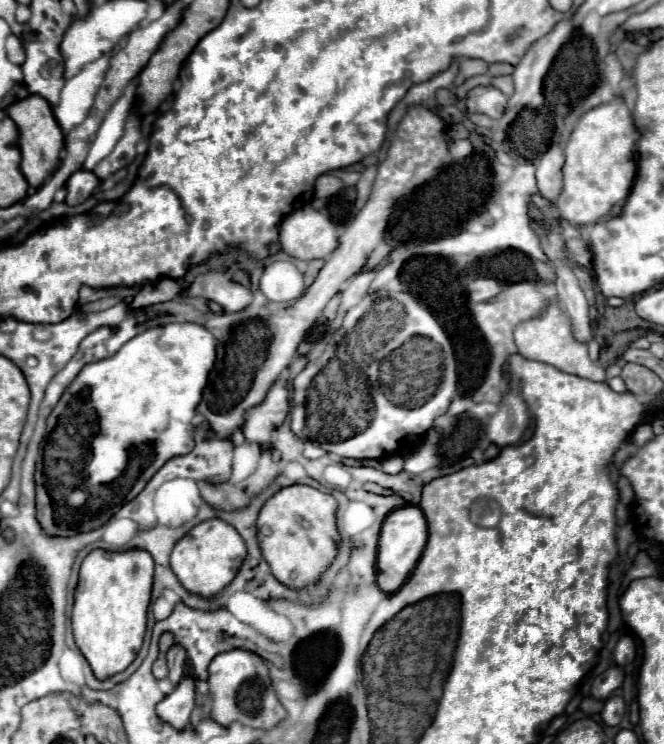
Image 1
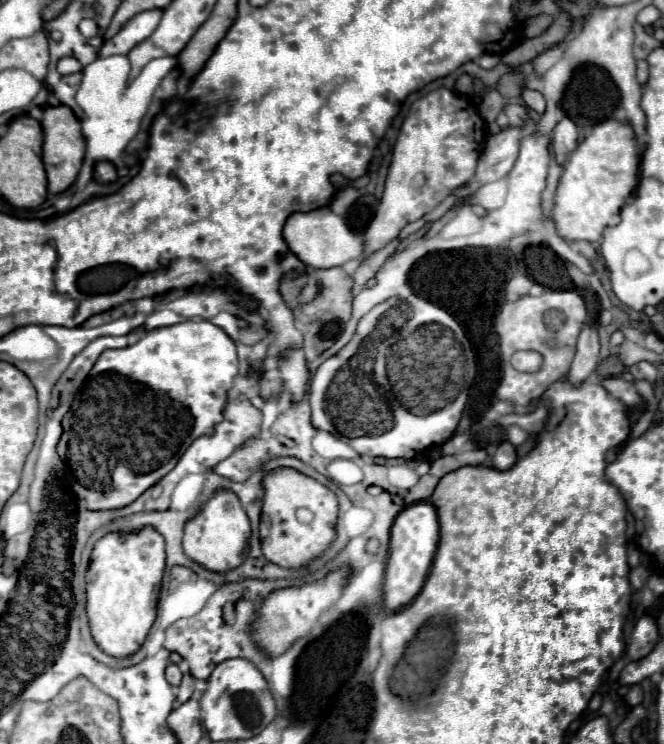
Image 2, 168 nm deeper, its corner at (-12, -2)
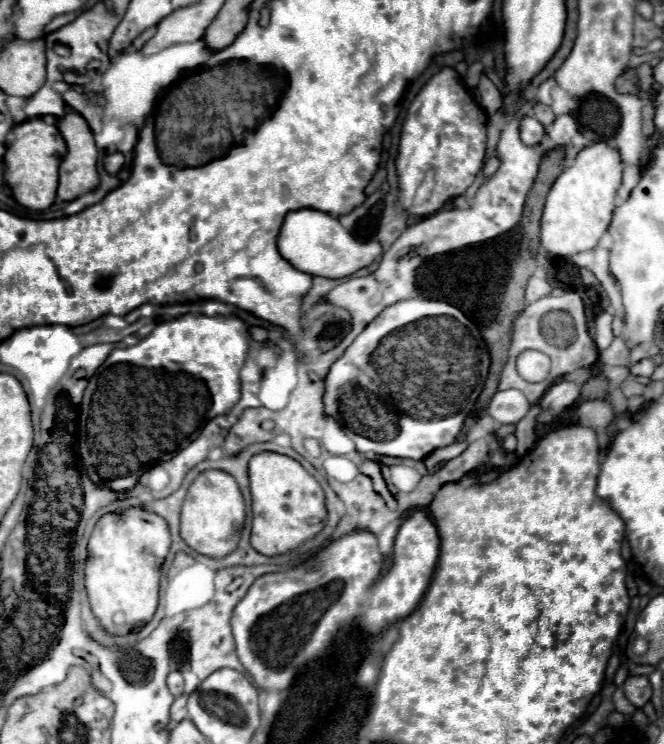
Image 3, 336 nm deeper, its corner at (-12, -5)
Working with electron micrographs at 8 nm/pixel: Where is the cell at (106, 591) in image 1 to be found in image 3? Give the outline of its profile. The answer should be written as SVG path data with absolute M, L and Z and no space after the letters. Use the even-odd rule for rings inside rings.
M140 507L122 513L106 513L98 519L86 559L86 591L94 615L112 635L138 631L146 625L158 605L160 567L170 549L170 529L164 517Z

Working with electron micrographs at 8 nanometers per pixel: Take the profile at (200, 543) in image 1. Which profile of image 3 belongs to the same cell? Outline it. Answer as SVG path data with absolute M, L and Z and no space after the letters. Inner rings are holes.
M220 469L202 471L186 491L182 505L180 535L198 553L208 557L224 557L238 543L238 531L242 529L246 517L246 507L236 479Z

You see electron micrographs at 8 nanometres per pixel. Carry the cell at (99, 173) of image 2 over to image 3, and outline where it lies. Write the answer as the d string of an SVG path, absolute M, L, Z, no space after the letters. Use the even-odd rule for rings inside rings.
M110 153L106 159L104 159L104 167L106 167L106 171L110 173L110 175L116 175L120 169L122 169L122 165L124 165L124 155L122 153Z

